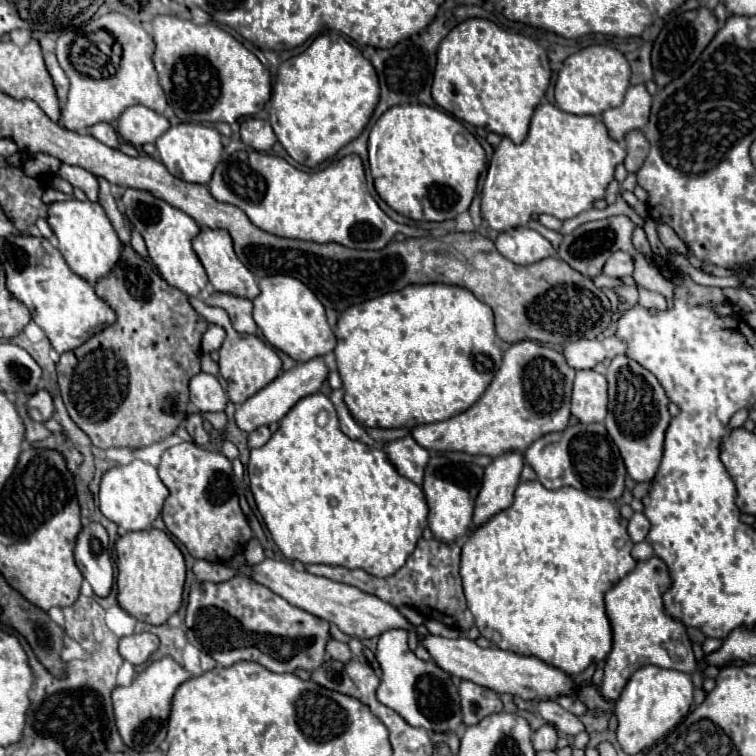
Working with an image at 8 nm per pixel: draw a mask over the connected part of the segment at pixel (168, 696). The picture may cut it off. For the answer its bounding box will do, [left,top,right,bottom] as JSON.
[112,657,192,751]

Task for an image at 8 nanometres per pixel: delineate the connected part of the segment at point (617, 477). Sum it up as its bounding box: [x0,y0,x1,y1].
[524,423,626,501]

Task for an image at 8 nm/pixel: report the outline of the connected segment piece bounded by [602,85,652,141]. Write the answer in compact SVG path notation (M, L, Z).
M632 85L624 97L624 103L620 107L604 111L602 121L608 127L610 135L616 141L622 141L628 131L642 129L648 123L650 105L652 95L648 93L646 85Z

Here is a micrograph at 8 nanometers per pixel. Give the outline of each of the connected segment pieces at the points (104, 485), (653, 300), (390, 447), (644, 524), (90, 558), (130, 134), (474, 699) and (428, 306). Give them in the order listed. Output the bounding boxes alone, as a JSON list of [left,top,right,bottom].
[[100,459,168,531],[637,284,668,310],[382,435,430,485],[628,513,650,543],[74,521,114,597],[116,105,170,147],[458,681,502,725],[336,283,502,427]]

